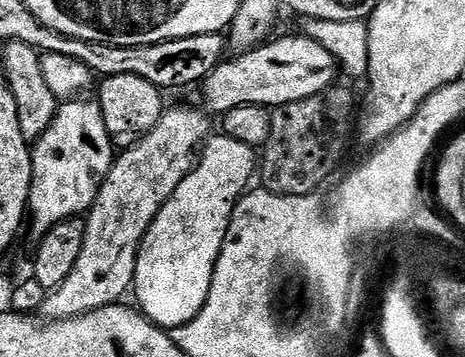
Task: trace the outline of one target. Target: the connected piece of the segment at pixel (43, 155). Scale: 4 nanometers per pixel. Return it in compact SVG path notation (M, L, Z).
M73 99L63 102L54 123L31 146L32 182L27 216L37 238L45 237L58 223L87 214L96 202L98 191L112 170L114 146L106 131L102 111L95 100Z

